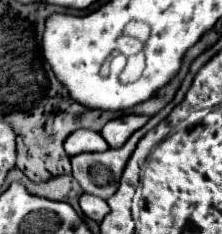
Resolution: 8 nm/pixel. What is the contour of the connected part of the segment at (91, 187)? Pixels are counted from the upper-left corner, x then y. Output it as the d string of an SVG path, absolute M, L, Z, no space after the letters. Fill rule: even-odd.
M135 132L123 148L107 150L107 152L93 152L93 154L79 154L71 158L73 164L73 178L81 184L83 192L109 200L117 188L121 172L131 158L137 142L141 140L143 132Z

